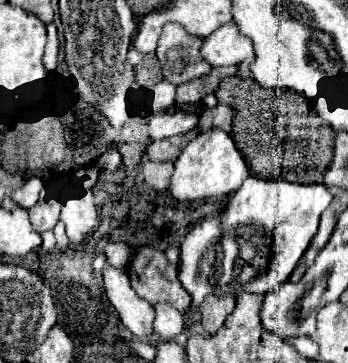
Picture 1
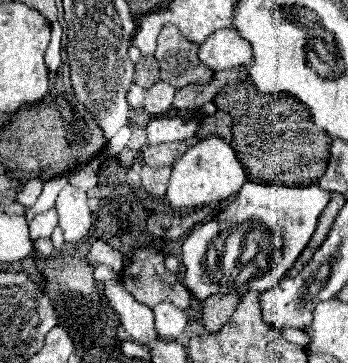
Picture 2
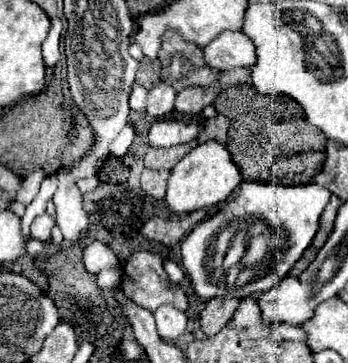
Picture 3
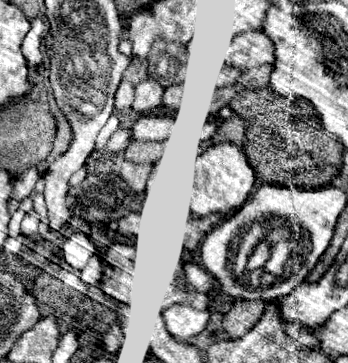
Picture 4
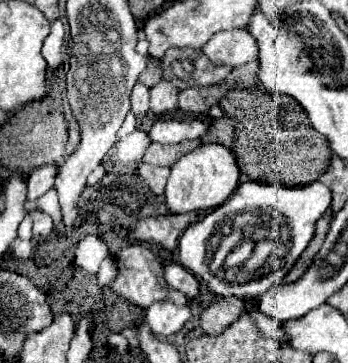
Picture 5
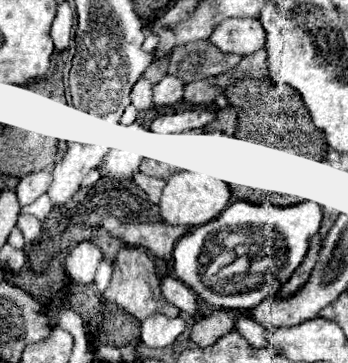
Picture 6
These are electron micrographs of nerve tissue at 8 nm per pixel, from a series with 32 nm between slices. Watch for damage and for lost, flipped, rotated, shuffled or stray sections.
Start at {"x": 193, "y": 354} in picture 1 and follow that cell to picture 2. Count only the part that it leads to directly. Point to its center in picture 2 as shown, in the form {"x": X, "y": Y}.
{"x": 247, "y": 344}

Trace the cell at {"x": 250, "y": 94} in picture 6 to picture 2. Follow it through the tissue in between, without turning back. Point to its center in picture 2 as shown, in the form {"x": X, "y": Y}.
{"x": 274, "y": 138}

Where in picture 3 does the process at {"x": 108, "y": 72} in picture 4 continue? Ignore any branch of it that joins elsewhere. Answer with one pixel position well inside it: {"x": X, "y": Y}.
{"x": 99, "y": 27}

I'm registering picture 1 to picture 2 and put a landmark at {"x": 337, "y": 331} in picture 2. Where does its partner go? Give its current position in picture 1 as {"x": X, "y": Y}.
{"x": 339, "y": 338}

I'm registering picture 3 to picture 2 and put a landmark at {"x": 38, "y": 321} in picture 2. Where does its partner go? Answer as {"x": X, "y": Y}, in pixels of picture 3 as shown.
{"x": 41, "y": 321}

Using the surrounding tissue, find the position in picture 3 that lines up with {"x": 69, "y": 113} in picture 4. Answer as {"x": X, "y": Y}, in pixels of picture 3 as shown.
{"x": 83, "y": 113}

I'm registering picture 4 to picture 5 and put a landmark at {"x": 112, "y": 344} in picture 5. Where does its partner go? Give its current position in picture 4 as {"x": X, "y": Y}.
{"x": 102, "y": 342}

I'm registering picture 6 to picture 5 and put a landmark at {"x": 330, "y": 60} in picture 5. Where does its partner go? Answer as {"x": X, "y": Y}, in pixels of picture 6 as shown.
{"x": 335, "y": 49}

